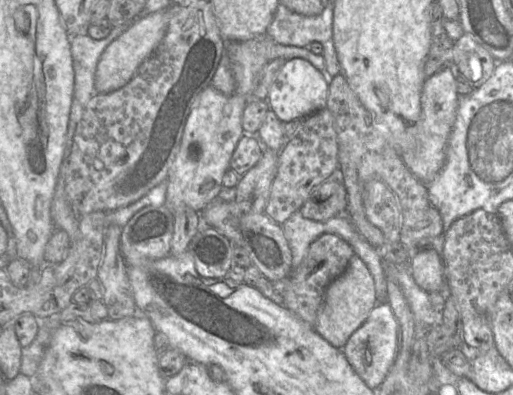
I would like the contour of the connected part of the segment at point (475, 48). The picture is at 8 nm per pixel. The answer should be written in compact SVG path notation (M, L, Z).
M464 32L454 44L453 64L478 89L491 77L497 61L472 35Z

